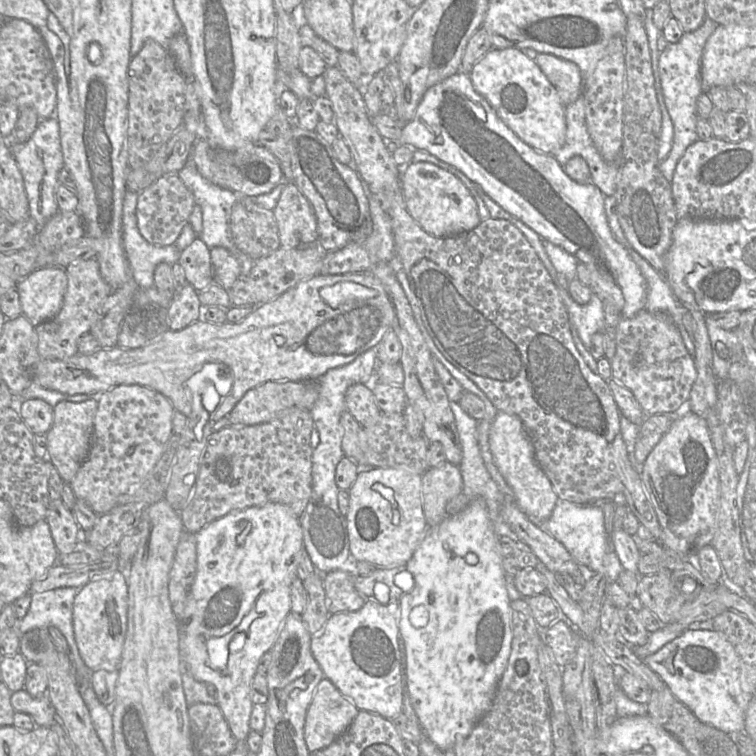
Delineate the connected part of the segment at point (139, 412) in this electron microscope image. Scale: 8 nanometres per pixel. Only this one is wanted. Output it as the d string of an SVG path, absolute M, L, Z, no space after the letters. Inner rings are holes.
M120 385L96 398L98 408L94 417L91 446L76 475L69 483L77 499L83 500L98 515L111 511L118 497L137 486L153 469L173 433L171 402L161 393L141 385Z

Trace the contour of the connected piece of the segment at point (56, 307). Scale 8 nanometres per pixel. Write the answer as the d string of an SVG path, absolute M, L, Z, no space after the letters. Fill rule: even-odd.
M38 268L19 280L16 285L22 315L34 326L54 318L61 309L67 288L64 268Z

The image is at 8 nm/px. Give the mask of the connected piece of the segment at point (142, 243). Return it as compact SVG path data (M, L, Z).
M126 190L122 211L122 242L131 269L132 280L140 288L154 286L154 271L159 263L174 265L181 252L175 244L157 246L148 243L137 226L136 206L138 193Z

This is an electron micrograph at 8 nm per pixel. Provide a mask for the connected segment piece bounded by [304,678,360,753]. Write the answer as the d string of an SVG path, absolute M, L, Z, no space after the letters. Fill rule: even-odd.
M323 678L315 689L305 719L304 739L309 752L331 745L349 728L359 711L329 679Z

